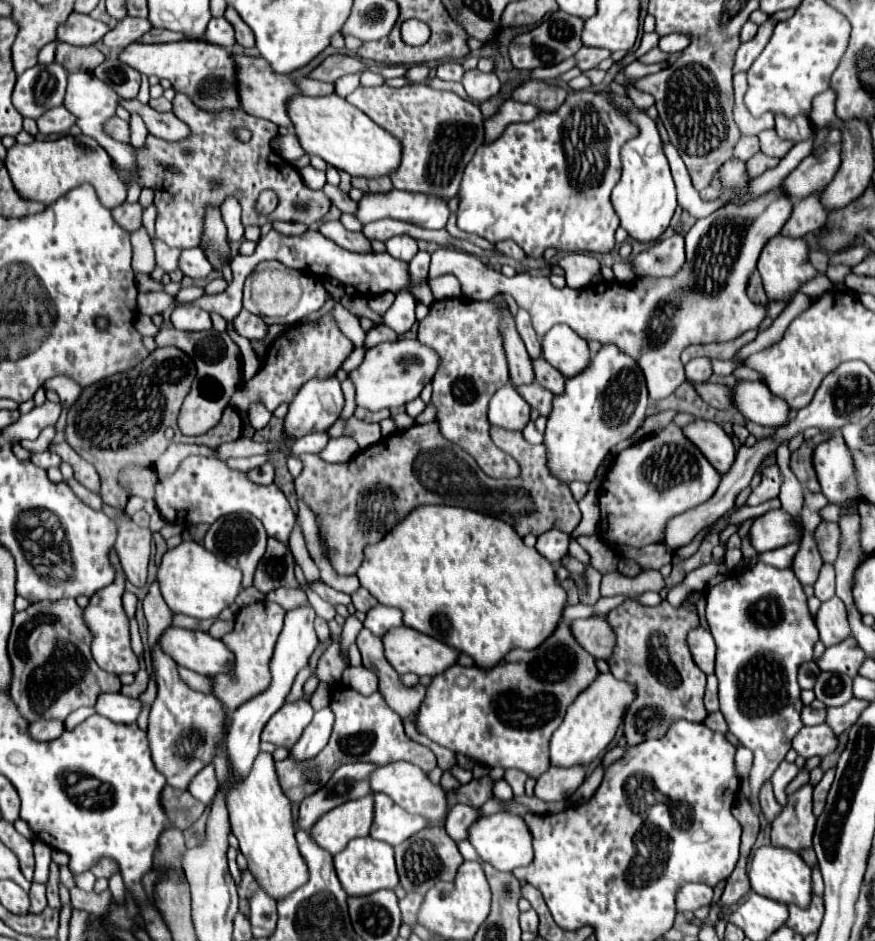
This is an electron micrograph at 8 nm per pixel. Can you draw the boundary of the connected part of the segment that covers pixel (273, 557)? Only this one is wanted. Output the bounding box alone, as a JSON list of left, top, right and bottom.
[254,538,298,594]

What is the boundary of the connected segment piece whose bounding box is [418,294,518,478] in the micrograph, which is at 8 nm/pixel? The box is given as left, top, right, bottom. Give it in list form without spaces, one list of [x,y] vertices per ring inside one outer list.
[[[498,294],[492,300],[476,302],[468,298],[436,300],[430,306],[428,316],[418,326],[418,340],[432,346],[440,354],[440,368],[432,378],[432,404],[438,408],[438,422],[442,434],[470,452],[480,468],[492,478],[518,476],[518,462],[506,452],[498,450],[488,434],[488,400],[490,396],[510,382],[508,364],[502,350],[502,338],[498,332],[500,318],[496,306],[504,304]]]

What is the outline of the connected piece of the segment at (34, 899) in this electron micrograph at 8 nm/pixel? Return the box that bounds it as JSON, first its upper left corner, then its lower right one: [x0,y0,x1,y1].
[30,882,46,914]

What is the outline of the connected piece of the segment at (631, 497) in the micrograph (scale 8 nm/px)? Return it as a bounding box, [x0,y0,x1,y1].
[600,424,722,548]

